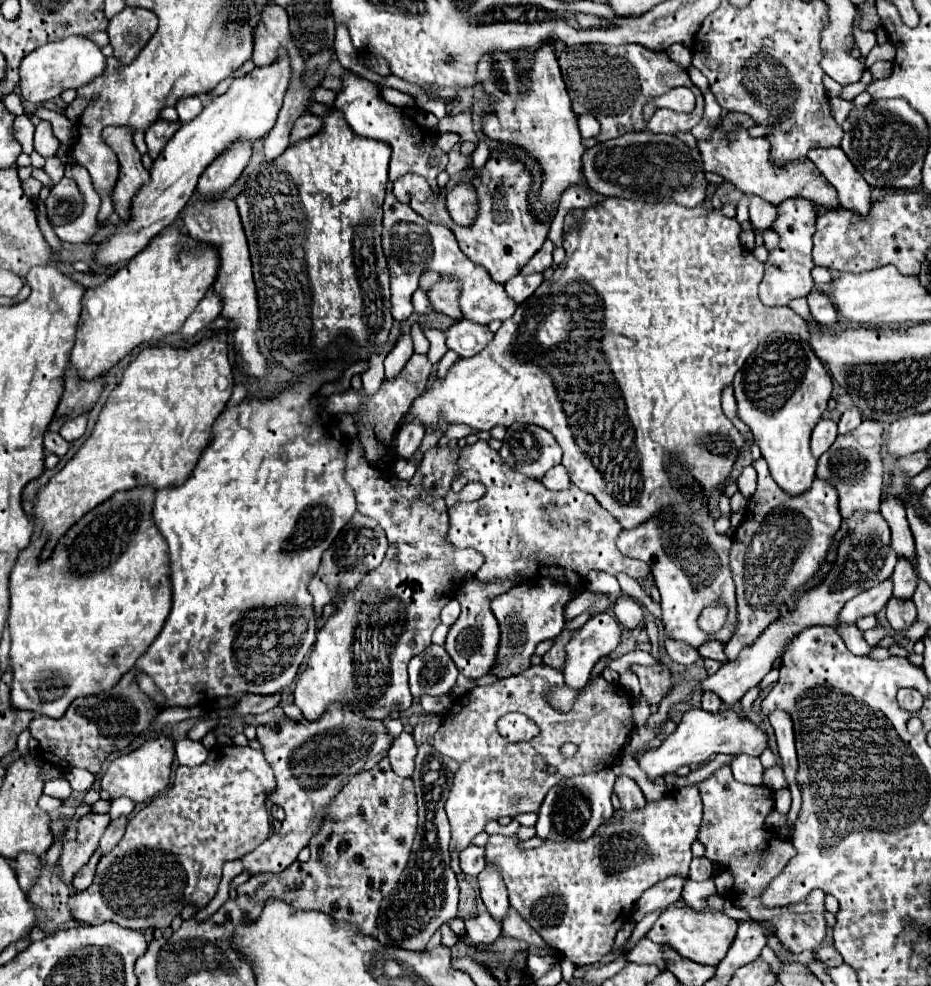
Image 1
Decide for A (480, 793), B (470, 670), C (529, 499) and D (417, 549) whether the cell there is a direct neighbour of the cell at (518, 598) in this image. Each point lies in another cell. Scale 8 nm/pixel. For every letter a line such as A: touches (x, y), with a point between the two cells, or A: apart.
A: touches (518, 673)
B: touches (497, 620)
C: touches (556, 580)
D: apart

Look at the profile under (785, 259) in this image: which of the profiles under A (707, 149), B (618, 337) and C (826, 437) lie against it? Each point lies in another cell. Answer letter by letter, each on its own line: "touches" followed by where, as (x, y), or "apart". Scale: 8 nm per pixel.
A: touches (798, 197)
B: touches (759, 296)
C: apart

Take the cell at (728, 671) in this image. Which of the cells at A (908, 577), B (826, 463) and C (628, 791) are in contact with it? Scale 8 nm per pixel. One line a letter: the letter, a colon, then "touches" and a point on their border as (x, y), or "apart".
A: touches (894, 567)
B: touches (863, 511)
C: apart

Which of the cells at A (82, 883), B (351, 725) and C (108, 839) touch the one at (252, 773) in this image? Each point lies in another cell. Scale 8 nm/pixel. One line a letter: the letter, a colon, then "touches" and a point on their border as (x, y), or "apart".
A: touches (93, 877)
B: touches (273, 773)
C: touches (118, 841)

